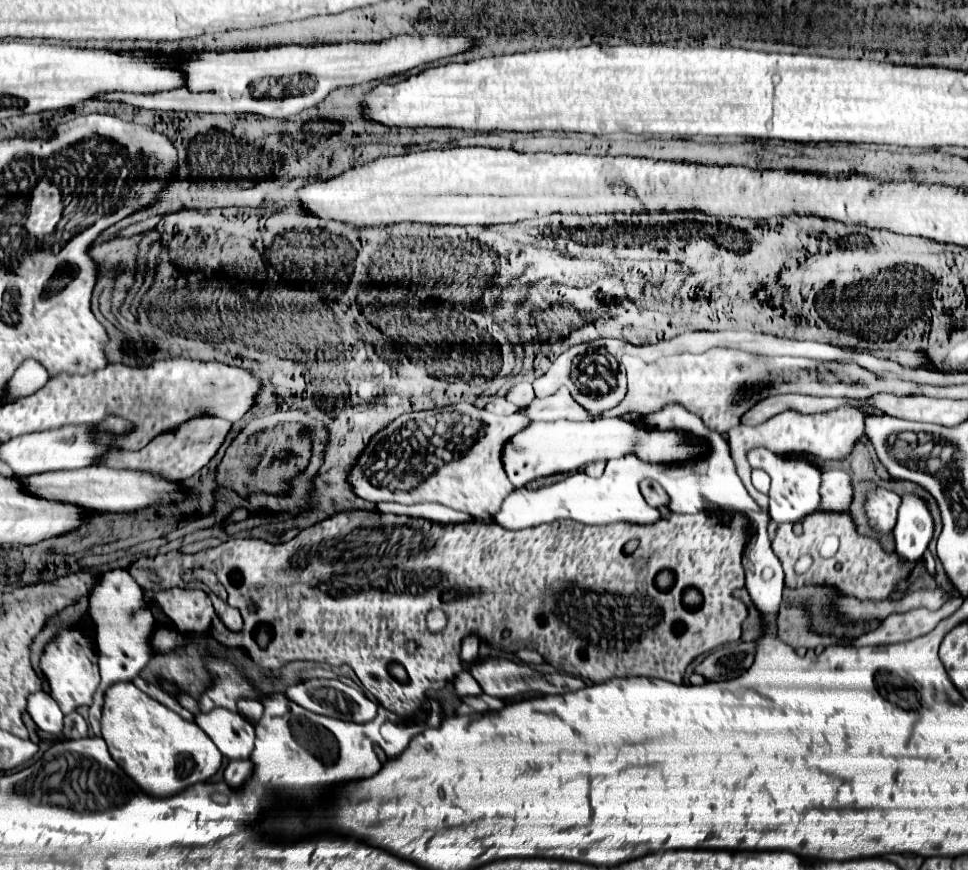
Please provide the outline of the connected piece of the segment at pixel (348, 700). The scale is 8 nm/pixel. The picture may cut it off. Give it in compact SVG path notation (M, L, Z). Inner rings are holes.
M311 679L311 681L301 681L297 685L287 687L285 695L289 701L301 705L303 709L311 709L317 715L329 715L335 719L343 721L353 721L353 723L367 723L377 715L377 703L369 701L361 689L353 689L343 685L339 679Z

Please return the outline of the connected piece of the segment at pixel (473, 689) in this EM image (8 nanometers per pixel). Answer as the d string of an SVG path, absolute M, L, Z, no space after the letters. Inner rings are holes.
M461 671L461 675L457 675L455 679L455 691L459 697L465 697L467 693L483 693L479 683L471 677L469 671Z

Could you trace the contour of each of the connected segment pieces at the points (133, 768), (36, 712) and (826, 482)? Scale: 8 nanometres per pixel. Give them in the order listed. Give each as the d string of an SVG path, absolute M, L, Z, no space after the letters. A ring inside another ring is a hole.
M117 683L107 689L101 733L113 761L151 797L173 797L191 783L207 781L219 771L223 759L215 743L195 723L181 719L133 683Z
M37 691L29 695L27 701L27 711L35 725L47 733L61 733L63 729L63 711L57 705L57 701L51 699L49 693Z
M823 471L821 475L821 513L849 513L853 503L853 479L845 471Z

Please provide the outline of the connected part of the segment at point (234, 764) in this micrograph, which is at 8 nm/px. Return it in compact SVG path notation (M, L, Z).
M249 759L247 761L229 761L229 765L225 767L225 783L239 787L251 777L251 771L253 771L253 765Z

